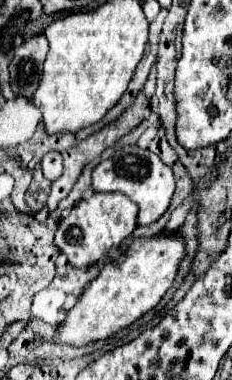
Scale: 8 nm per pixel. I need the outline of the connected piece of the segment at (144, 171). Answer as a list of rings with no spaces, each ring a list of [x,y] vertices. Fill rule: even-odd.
[[[128,145],[118,149],[110,159],[102,161],[92,171],[92,187],[94,191],[118,191],[128,195],[138,205],[138,225],[150,225],[158,221],[164,211],[170,205],[170,199],[174,195],[174,175],[166,167],[166,163],[160,161],[158,155],[154,155],[148,149],[140,149],[138,145]]]

